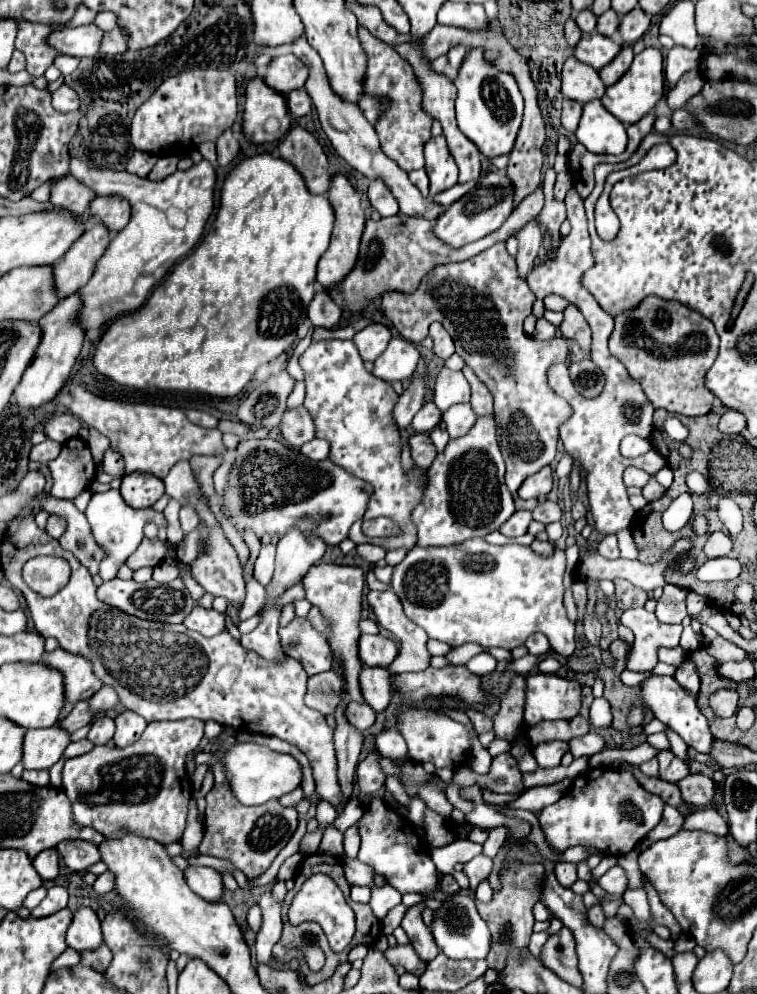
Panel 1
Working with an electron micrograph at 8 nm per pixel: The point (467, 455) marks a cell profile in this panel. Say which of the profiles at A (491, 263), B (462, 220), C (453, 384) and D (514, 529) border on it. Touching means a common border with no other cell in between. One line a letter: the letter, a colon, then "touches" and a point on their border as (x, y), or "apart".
A: touches (502, 456)
B: apart
C: apart
D: touches (507, 519)

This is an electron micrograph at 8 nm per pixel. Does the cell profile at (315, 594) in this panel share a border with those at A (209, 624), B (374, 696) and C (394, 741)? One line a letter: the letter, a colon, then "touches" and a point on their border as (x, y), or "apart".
A: apart
B: touches (358, 684)
C: apart

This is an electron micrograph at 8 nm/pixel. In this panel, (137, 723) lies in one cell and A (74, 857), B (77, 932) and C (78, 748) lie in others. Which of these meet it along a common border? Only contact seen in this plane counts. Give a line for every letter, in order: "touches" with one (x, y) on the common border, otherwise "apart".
A: apart
B: apart
C: apart

